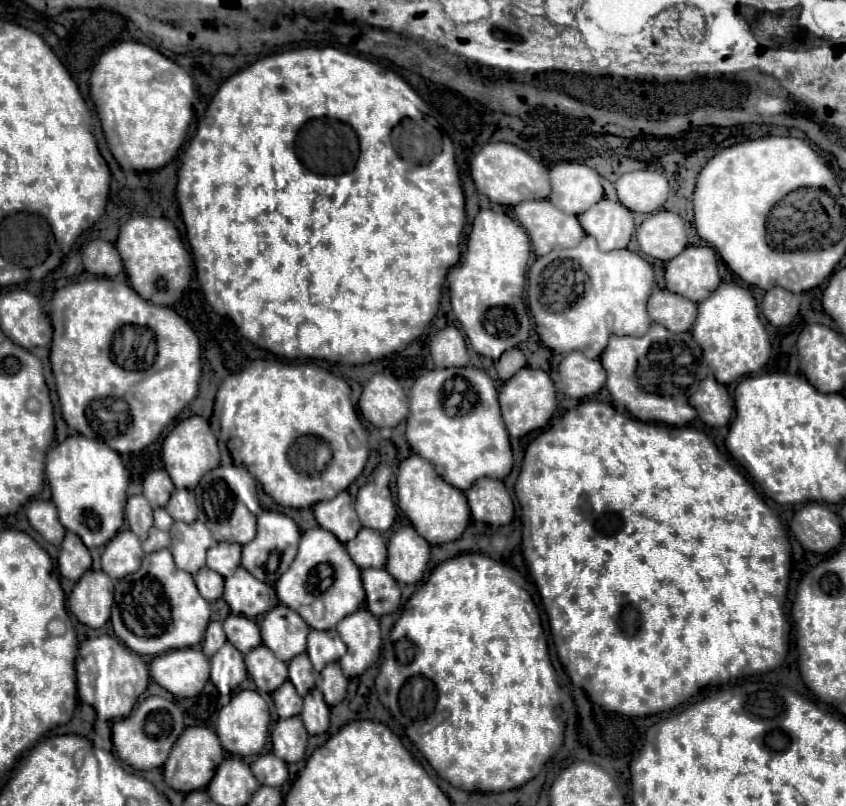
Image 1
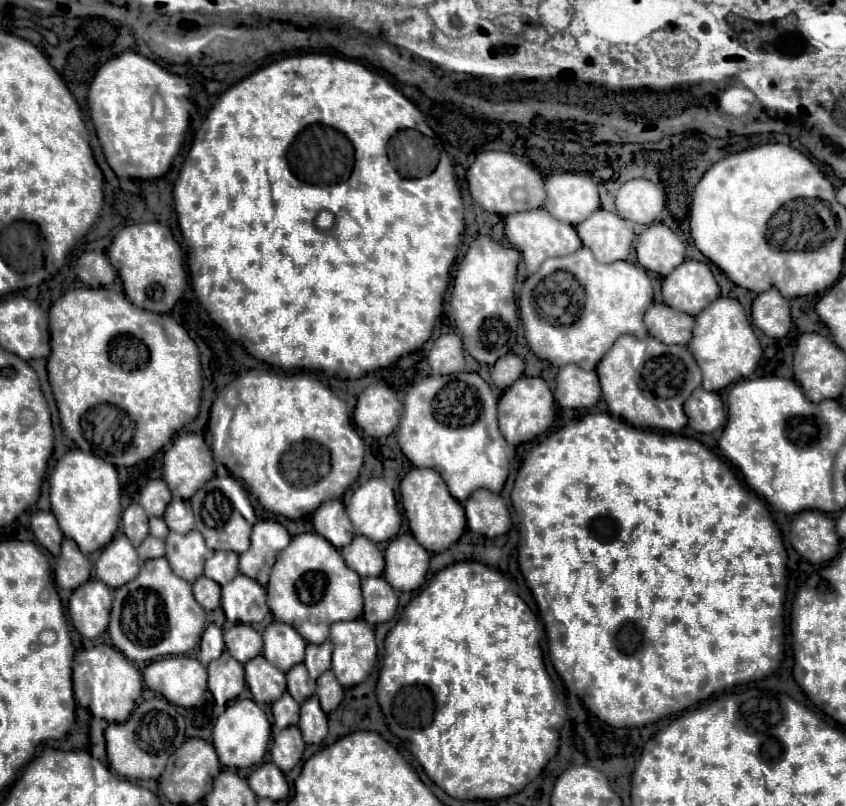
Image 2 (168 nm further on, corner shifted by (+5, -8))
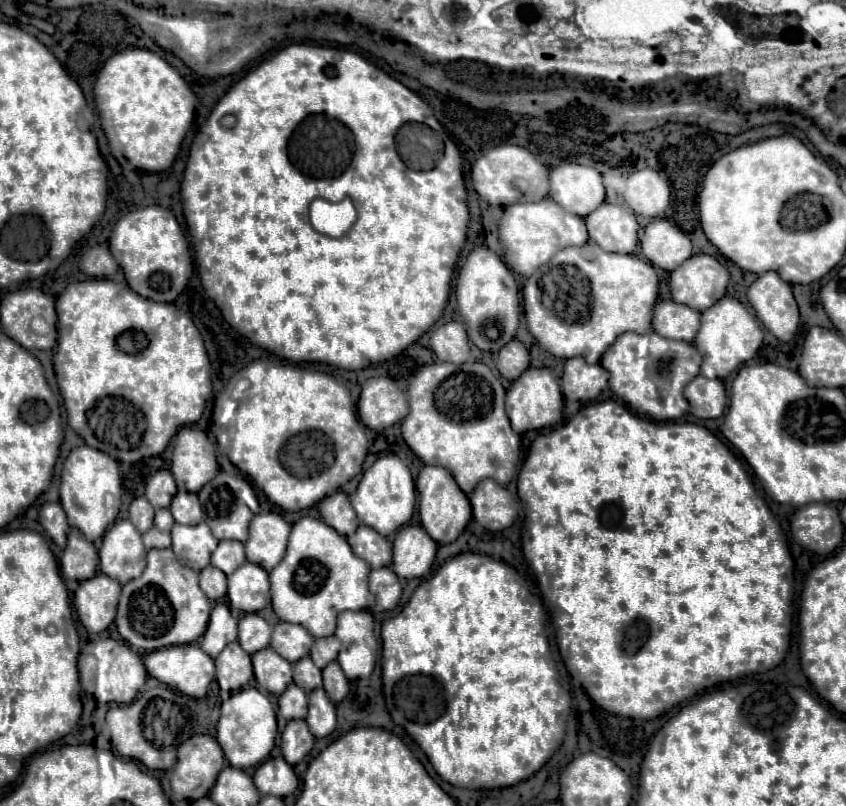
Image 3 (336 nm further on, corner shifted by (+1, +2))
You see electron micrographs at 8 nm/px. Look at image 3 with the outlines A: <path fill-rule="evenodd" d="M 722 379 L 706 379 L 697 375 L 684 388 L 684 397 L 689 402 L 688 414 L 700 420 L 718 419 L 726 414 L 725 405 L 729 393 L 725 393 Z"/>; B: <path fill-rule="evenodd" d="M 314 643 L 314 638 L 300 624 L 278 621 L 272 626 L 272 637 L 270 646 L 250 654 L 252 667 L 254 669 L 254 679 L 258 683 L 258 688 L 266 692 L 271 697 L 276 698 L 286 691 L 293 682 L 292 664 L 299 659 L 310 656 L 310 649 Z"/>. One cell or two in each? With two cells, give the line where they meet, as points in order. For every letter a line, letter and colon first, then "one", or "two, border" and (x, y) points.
A: one
B: two, border (270, 645), (280, 654), (291, 664)

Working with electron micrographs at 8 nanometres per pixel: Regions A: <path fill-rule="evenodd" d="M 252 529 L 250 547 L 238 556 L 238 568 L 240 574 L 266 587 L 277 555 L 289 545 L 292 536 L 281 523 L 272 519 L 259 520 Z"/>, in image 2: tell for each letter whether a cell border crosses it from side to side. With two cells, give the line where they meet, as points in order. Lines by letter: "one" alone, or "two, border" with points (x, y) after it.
A: one

